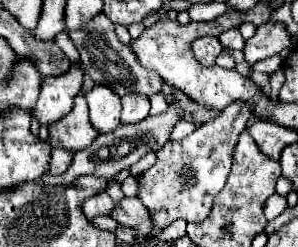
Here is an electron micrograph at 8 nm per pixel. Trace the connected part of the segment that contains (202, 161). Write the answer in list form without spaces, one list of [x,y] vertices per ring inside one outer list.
[[[235,100],[219,114],[219,118],[203,124],[181,142],[167,142],[157,152],[157,162],[139,176],[139,200],[147,206],[155,226],[161,226],[159,230],[177,218],[185,218],[187,222],[199,222],[207,218],[213,206],[213,198],[219,194],[227,180],[235,142],[247,128],[249,118],[251,104]]]

